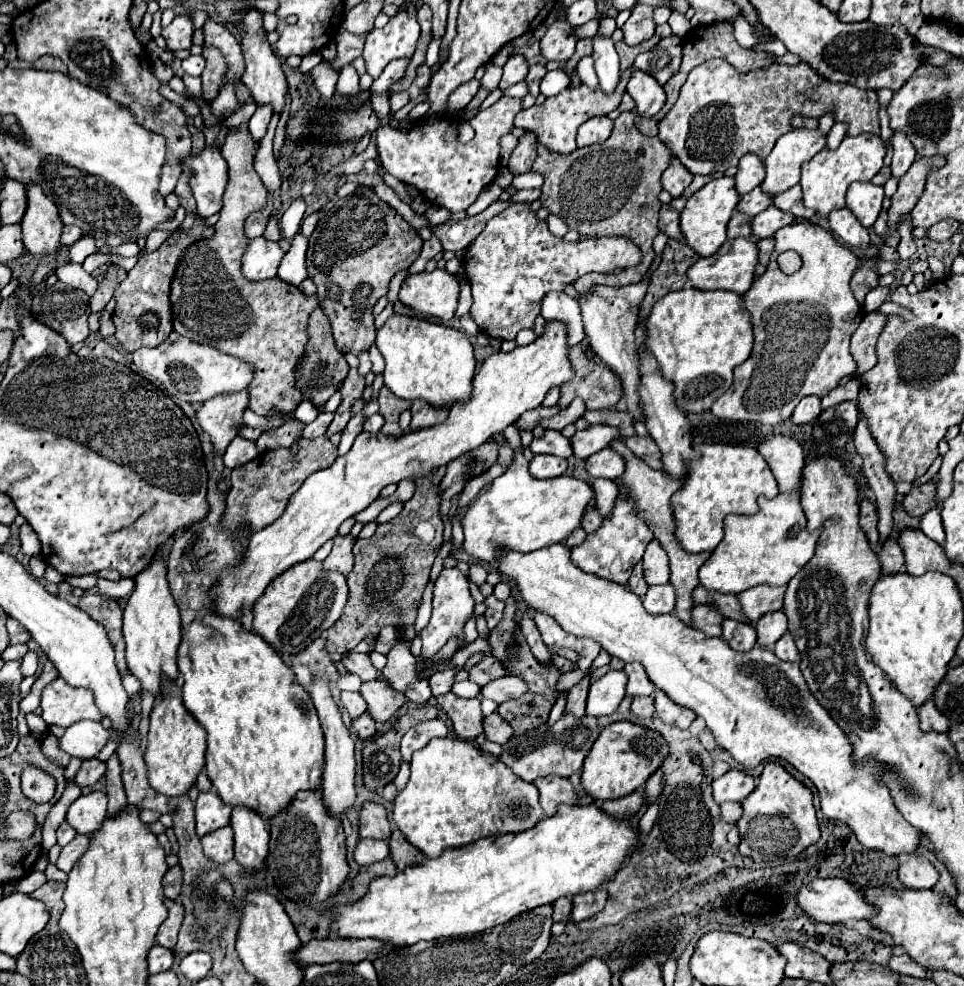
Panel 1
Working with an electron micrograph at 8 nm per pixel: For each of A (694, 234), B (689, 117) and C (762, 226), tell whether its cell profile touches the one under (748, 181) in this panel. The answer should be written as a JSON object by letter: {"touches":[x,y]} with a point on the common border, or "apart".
{"A":{"touches":[735,188]},"B":{"touches":[748,153]},"C":"apart"}

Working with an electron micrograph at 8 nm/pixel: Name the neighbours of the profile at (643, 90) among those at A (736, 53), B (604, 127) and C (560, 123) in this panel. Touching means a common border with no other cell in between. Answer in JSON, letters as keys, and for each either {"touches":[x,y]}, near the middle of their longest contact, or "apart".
{"A":{"touches":[665,96]},"B":"apart","C":{"touches":[628,79]}}

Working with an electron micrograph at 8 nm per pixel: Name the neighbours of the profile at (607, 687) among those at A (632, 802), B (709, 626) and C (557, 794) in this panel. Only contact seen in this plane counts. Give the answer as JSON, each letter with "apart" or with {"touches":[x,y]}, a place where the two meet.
{"A":"apart","B":"apart","C":"apart"}

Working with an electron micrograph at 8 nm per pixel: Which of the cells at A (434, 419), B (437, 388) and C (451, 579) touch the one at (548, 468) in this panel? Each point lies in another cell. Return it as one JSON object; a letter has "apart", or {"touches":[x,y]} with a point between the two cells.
{"A":"apart","B":"apart","C":"apart"}

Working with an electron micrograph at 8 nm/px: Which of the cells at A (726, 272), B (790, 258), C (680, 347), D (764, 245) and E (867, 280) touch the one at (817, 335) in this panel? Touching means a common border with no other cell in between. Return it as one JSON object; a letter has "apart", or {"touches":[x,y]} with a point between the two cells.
{"A":{"touches":[750,286]},"B":{"touches":[779,266]},"C":{"touches":[741,362]},"D":{"touches":[768,259]},"E":{"touches":[852,291]}}

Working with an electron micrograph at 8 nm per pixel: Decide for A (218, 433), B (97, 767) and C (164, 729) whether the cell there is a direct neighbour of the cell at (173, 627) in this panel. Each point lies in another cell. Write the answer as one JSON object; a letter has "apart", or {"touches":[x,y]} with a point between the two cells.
{"A":"apart","B":"apart","C":{"touches":[161,680]}}

